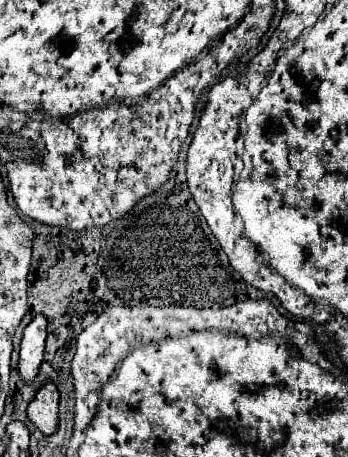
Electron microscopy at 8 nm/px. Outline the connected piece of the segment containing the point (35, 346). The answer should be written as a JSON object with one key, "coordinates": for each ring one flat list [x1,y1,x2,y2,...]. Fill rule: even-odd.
{"coordinates":[[35,314,33,320,23,330,21,338,21,352,19,352,19,374,25,382,33,380,39,364,43,360,43,346,45,346,45,326,47,320,43,314]]}

